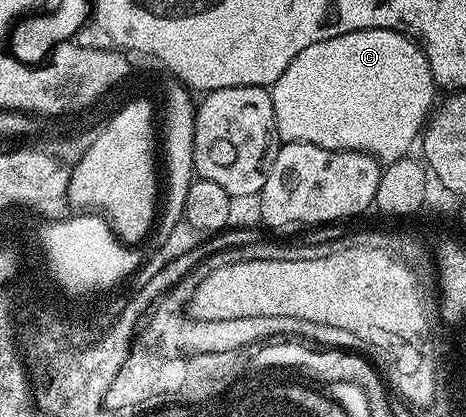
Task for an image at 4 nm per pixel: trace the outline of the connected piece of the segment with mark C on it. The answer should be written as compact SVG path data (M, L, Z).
M368 28L307 46L272 86L277 135L287 144L314 144L332 152L366 152L382 165L404 160L435 107L435 85L424 52L402 32Z

